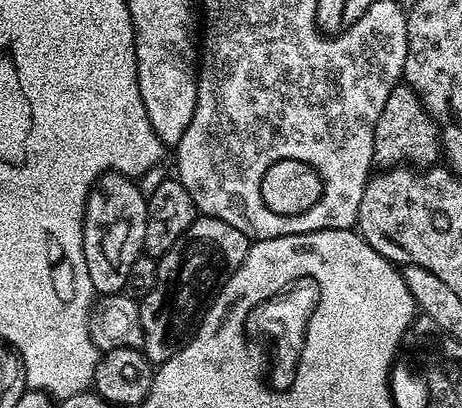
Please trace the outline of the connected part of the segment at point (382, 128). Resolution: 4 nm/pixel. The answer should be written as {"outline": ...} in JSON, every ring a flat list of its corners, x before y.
{"outline":[[396,85,385,100,381,117,377,117,375,163,383,169,400,165,426,169,438,164,440,159,439,126,431,120,431,114,425,110,414,89]]}

